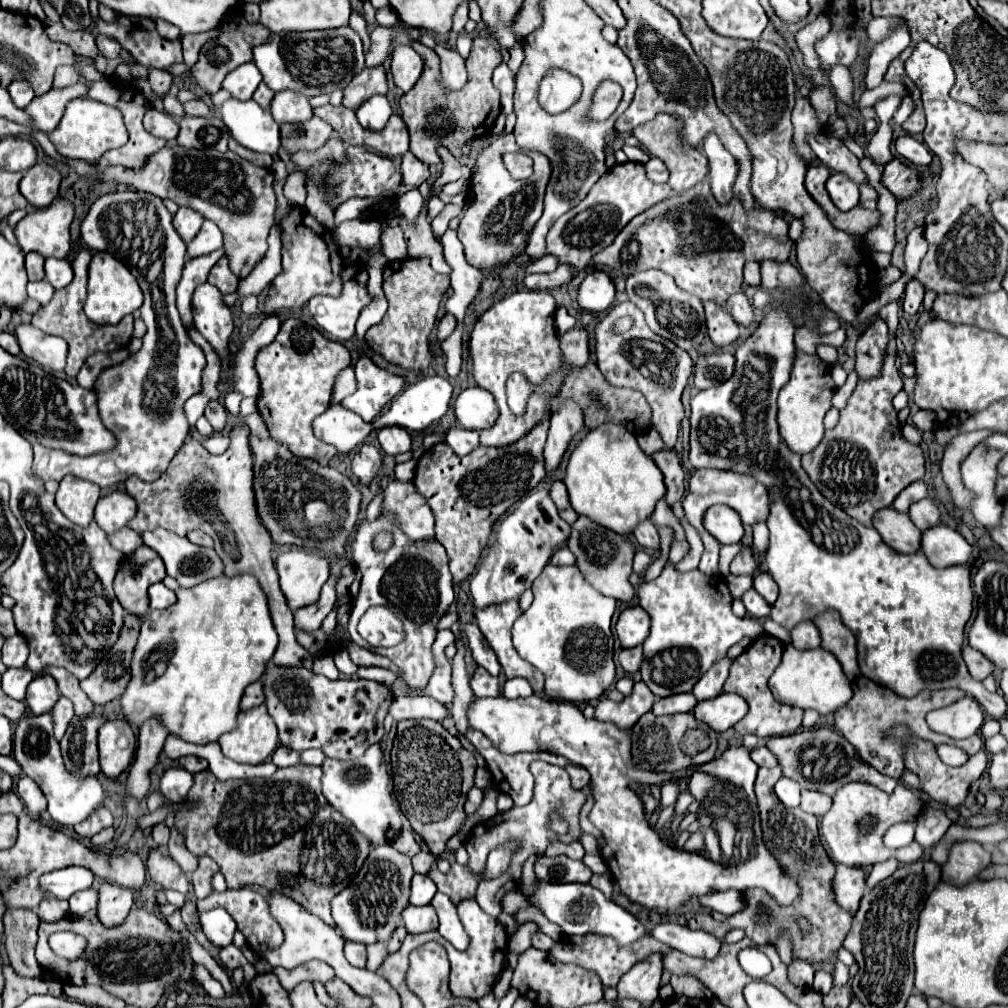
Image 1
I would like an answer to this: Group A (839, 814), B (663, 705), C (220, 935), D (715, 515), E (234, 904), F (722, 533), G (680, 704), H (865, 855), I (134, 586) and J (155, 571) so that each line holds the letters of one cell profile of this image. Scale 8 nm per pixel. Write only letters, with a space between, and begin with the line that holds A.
A H
B G
C
D F
E
I J

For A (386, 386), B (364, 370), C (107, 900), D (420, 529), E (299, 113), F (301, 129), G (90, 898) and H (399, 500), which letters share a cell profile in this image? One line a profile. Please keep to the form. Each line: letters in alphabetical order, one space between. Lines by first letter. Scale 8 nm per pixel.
A B
C
D H
E
F
G

